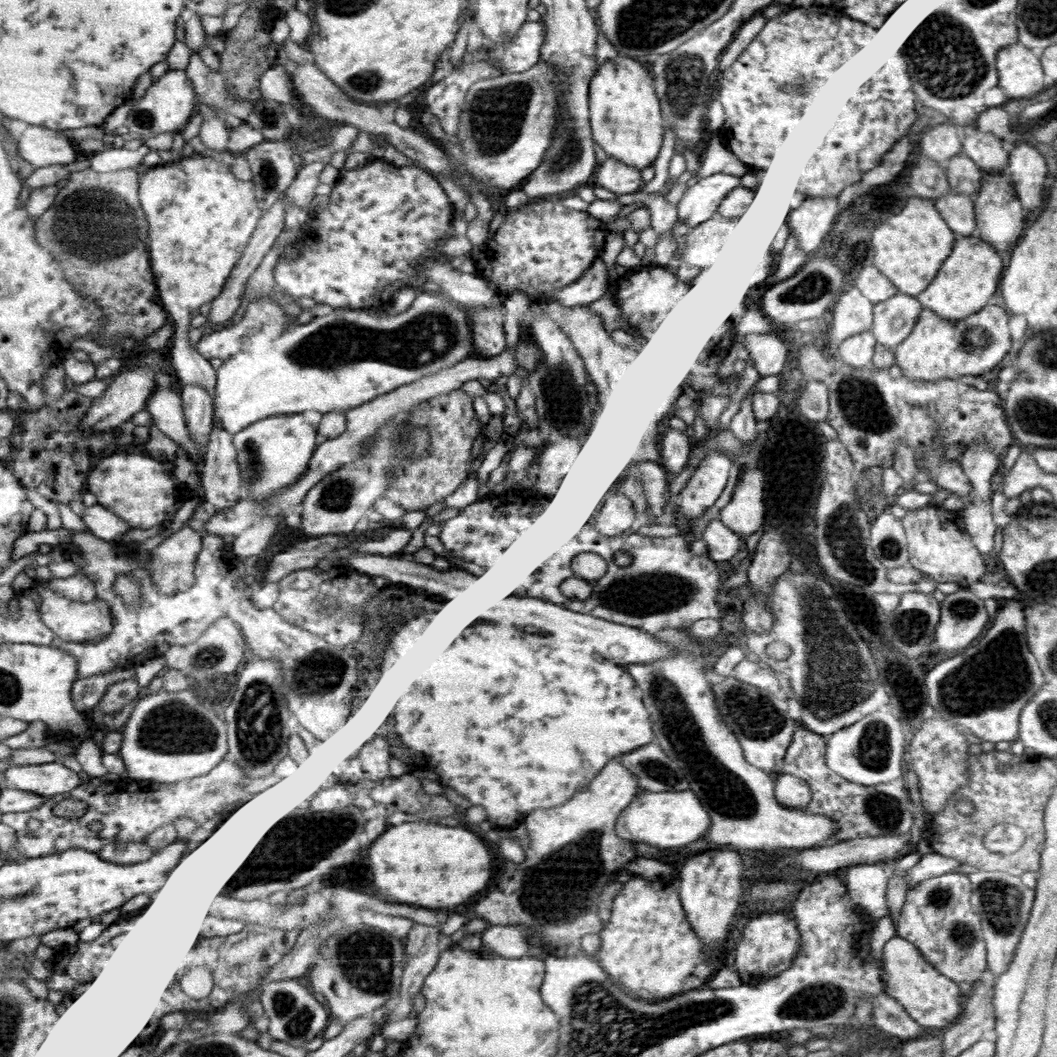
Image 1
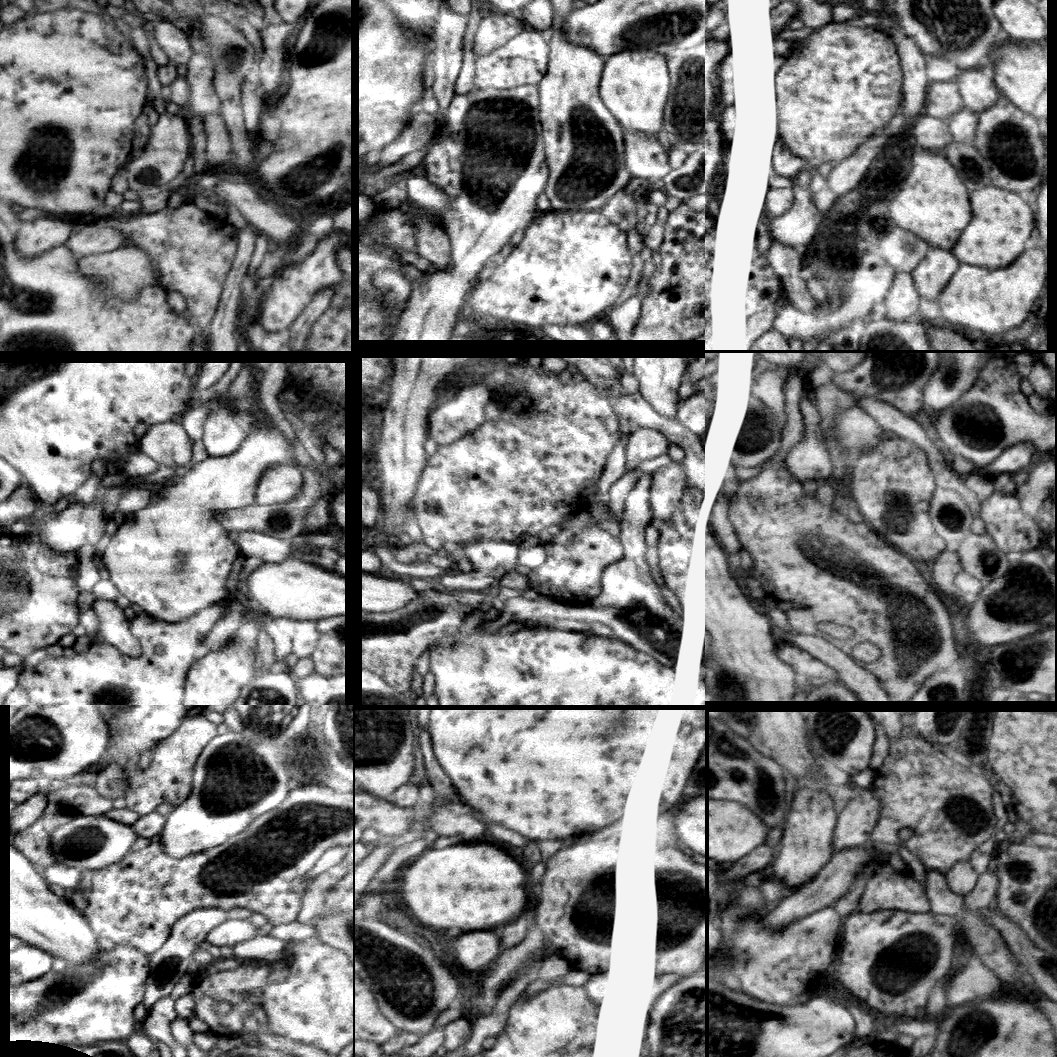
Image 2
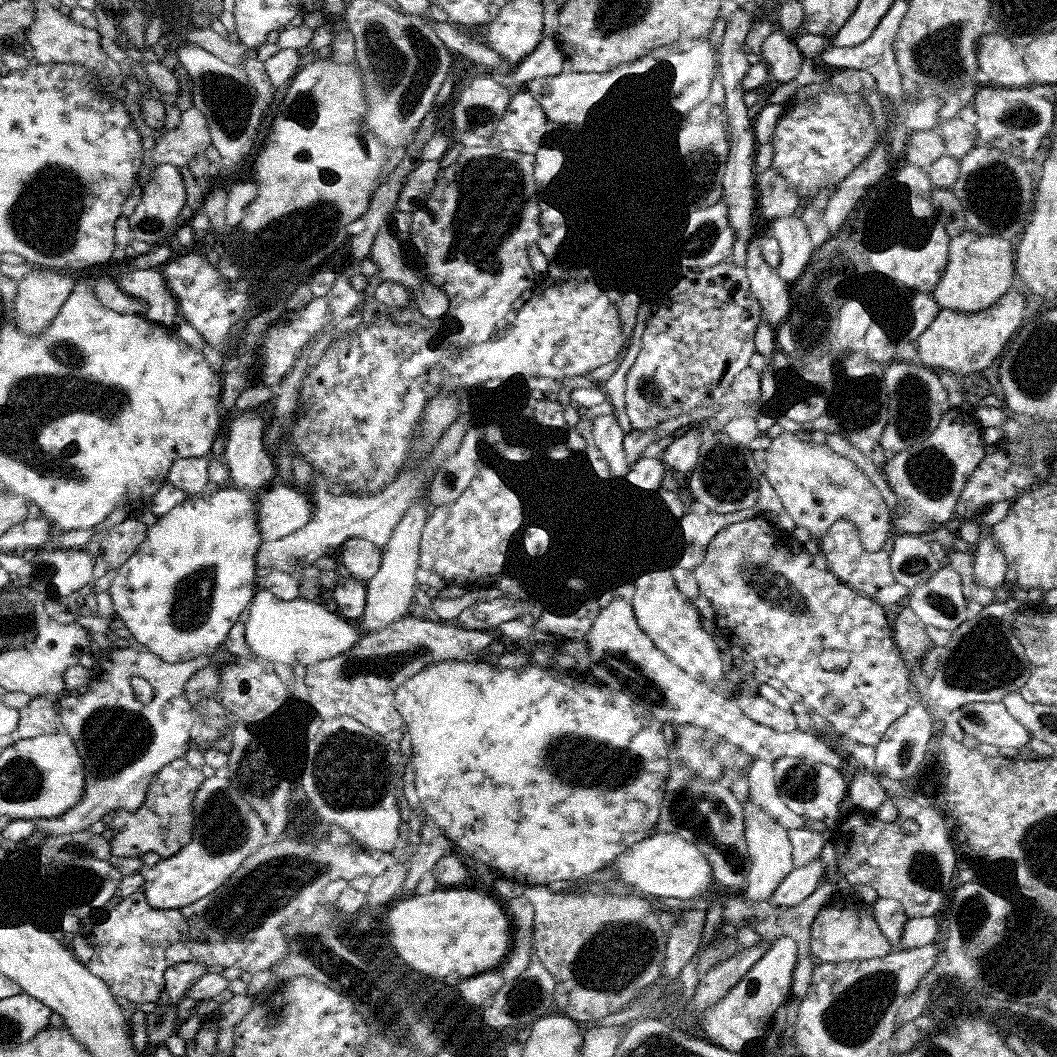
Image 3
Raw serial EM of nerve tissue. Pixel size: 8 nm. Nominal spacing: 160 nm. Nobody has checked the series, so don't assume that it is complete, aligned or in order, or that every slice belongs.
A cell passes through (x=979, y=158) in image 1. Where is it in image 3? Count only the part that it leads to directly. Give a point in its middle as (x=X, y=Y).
(x=960, y=138)

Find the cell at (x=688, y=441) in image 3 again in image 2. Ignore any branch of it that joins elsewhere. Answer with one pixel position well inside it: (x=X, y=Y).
(x=694, y=414)

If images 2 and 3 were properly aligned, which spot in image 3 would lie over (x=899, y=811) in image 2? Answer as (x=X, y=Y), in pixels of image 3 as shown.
(x=857, y=855)

